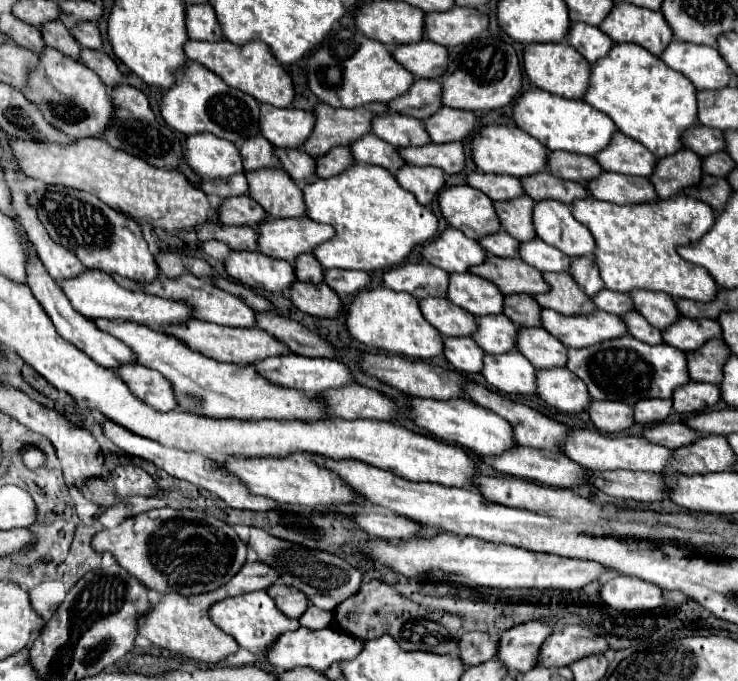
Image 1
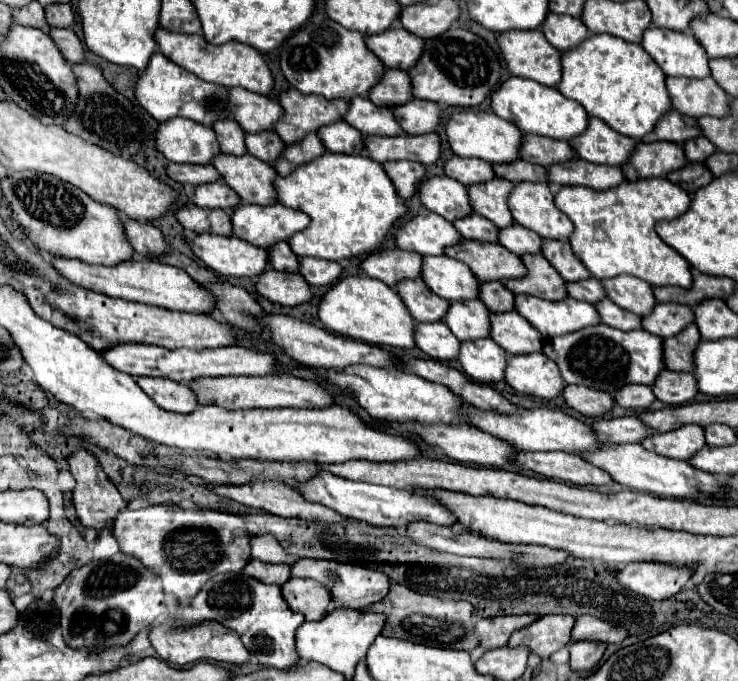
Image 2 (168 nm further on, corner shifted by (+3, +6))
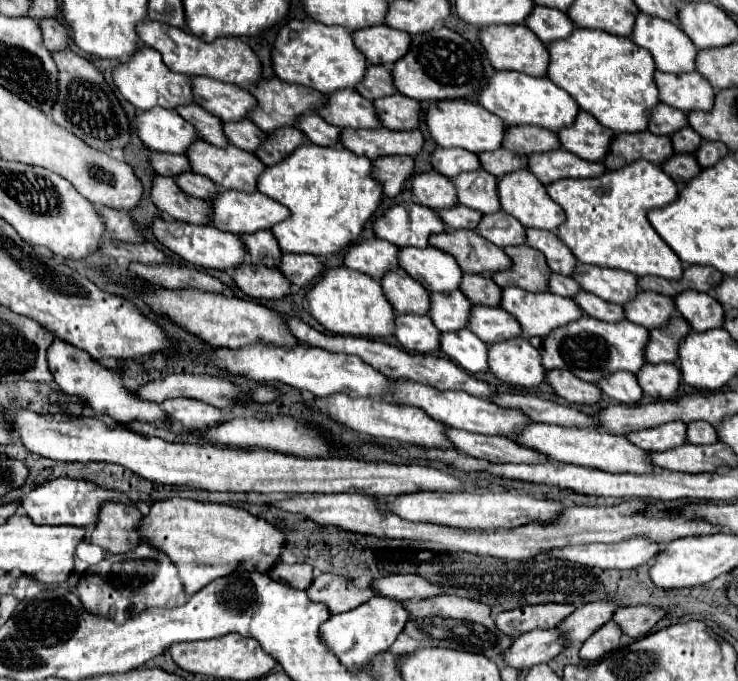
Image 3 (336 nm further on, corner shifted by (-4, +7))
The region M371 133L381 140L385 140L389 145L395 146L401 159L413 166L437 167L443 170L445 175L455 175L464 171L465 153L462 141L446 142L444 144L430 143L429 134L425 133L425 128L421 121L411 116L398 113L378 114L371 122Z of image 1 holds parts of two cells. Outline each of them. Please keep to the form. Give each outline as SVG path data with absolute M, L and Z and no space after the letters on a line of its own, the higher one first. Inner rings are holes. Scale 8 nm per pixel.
M378 114L371 122L371 133L397 149L430 143L429 134L425 133L421 121L405 114Z
M462 141L429 143L420 147L406 146L397 152L404 162L419 167L437 167L445 175L464 171L465 153Z

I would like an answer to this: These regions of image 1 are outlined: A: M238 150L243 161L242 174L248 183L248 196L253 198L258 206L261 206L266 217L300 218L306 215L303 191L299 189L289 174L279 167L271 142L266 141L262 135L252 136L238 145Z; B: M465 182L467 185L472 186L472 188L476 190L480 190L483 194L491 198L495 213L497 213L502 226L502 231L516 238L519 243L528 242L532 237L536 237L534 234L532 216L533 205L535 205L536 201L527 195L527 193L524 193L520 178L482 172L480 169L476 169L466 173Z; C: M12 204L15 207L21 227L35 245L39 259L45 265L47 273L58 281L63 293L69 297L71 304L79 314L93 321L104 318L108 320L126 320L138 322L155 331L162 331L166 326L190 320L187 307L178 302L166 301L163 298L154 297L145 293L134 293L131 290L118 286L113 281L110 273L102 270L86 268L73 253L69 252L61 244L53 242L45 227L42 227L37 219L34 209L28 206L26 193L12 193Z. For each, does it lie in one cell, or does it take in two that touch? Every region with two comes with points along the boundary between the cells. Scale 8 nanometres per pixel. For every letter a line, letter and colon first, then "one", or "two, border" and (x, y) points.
A: two, border (278, 166), (261, 167), (252, 170), (243, 169)
B: two, border (523, 192), (521, 195), (511, 199), (493, 201)
C: two, border (90, 269), (75, 277), (63, 278), (58, 281)

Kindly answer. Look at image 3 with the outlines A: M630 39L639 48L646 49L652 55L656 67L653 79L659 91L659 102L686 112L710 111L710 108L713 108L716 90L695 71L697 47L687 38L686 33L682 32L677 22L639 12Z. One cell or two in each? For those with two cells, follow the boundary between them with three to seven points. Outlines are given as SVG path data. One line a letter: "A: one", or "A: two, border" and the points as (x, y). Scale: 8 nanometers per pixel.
A: two, border (656, 70), (675, 73), (694, 71)

